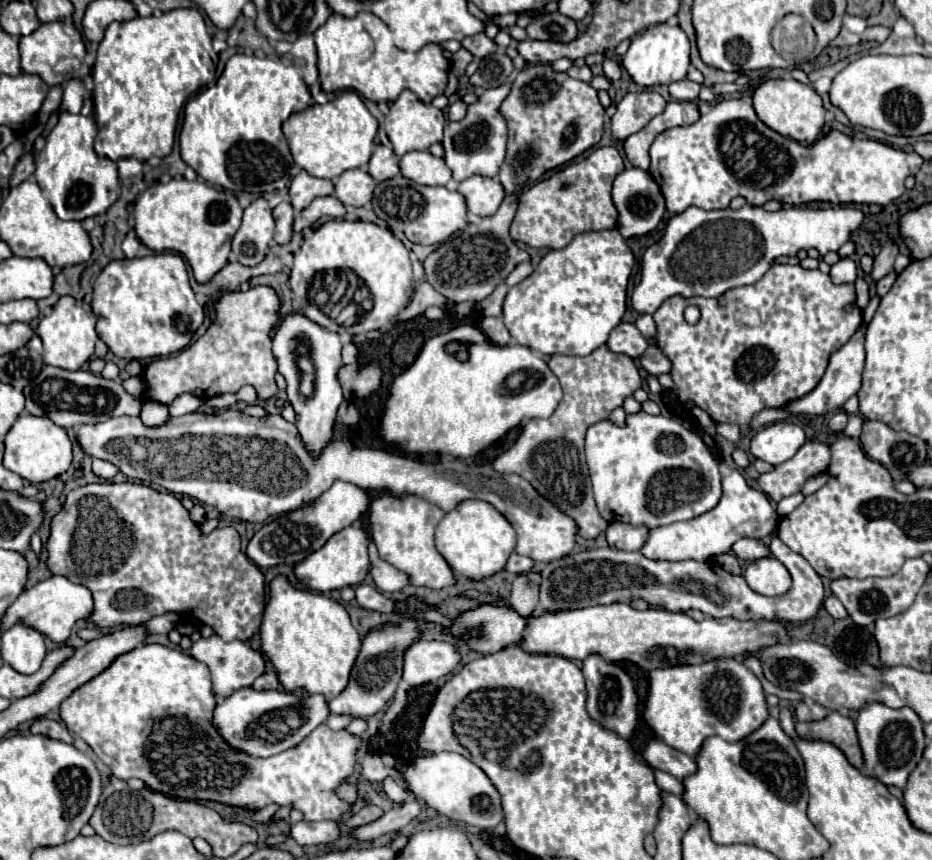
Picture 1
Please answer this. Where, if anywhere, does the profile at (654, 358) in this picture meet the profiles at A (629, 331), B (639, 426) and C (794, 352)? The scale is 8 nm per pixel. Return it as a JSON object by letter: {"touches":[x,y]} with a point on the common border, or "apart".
{"A":{"touches":[643,352]},"B":"apart","C":{"touches":[667,357]}}

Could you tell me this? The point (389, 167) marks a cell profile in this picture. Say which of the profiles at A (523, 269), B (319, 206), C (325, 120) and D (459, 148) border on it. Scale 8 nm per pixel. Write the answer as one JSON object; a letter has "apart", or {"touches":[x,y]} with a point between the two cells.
{"A":"apart","B":"apart","C":{"touches":[370,157]},"D":"apart"}

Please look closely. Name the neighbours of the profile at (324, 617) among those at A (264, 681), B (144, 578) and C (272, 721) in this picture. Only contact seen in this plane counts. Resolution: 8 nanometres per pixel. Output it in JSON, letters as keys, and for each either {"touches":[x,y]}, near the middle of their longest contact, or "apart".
{"A":{"touches":[278,676]},"B":{"touches":[263,610]},"C":{"touches":[322,694]}}

